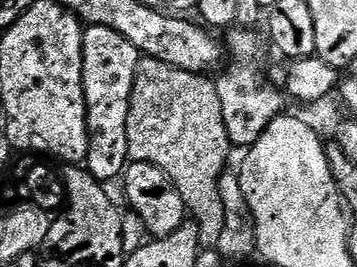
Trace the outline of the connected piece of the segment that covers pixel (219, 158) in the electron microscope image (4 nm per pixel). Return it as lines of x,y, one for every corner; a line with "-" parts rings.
142,57
137,66
135,88
131,92
131,108
127,112
127,148
132,161
155,164
175,184
188,217
199,228
202,247
215,248
223,236
225,213
219,200
219,179
227,173
231,143
223,120
223,104
219,104
217,83
204,74
192,74
163,64
154,58

